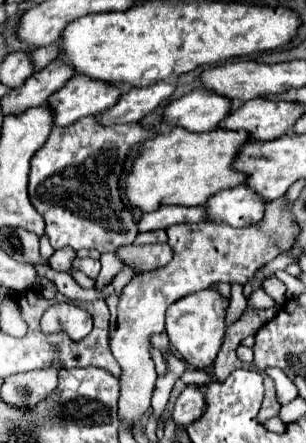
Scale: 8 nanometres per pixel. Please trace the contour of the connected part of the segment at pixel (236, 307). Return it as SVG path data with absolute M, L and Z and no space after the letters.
M231 284L231 302L229 302L229 312L227 312L227 326L233 324L245 310L245 296L243 296L243 290L239 284Z

